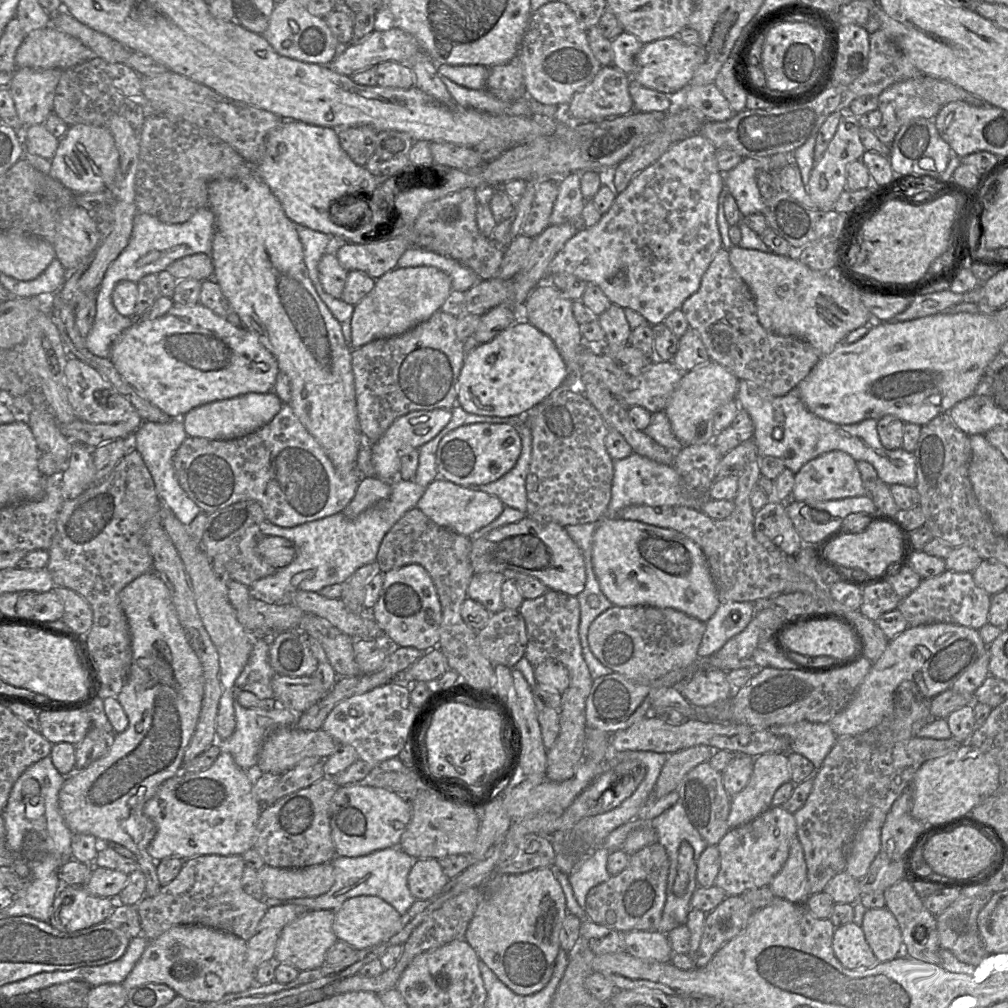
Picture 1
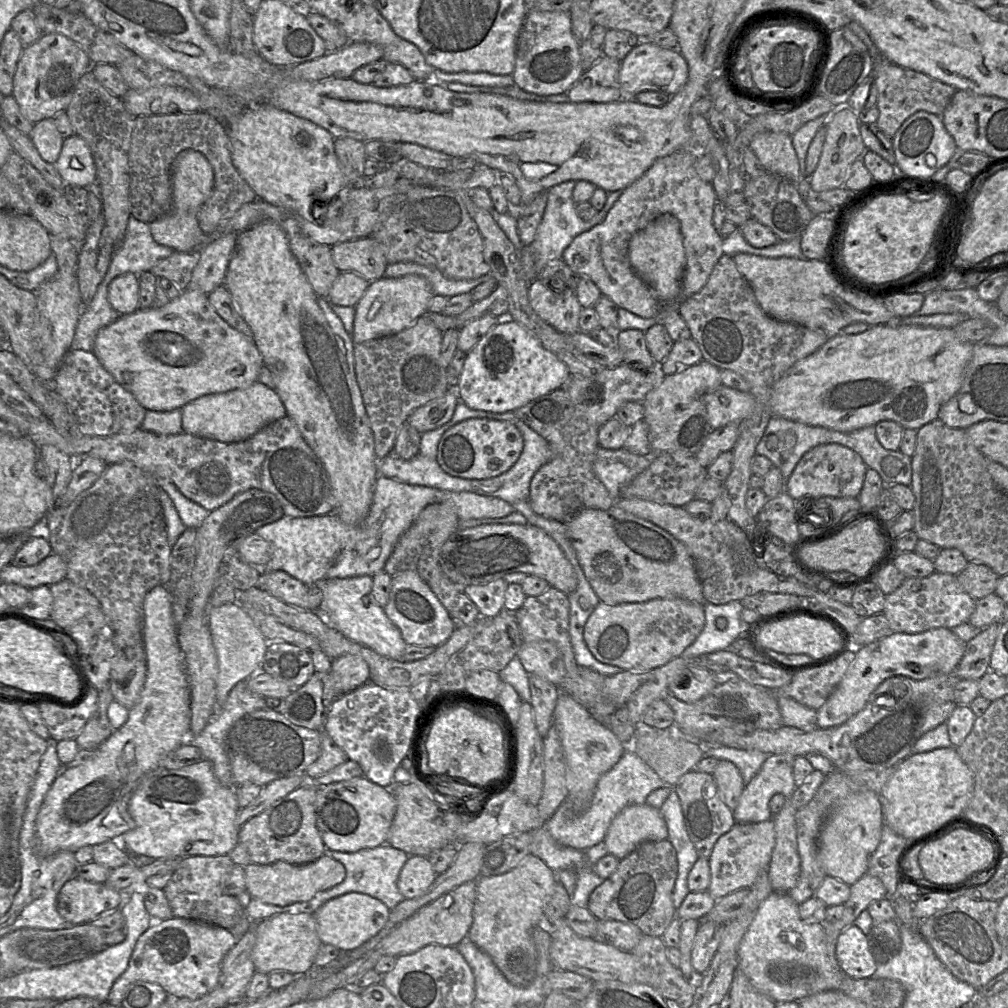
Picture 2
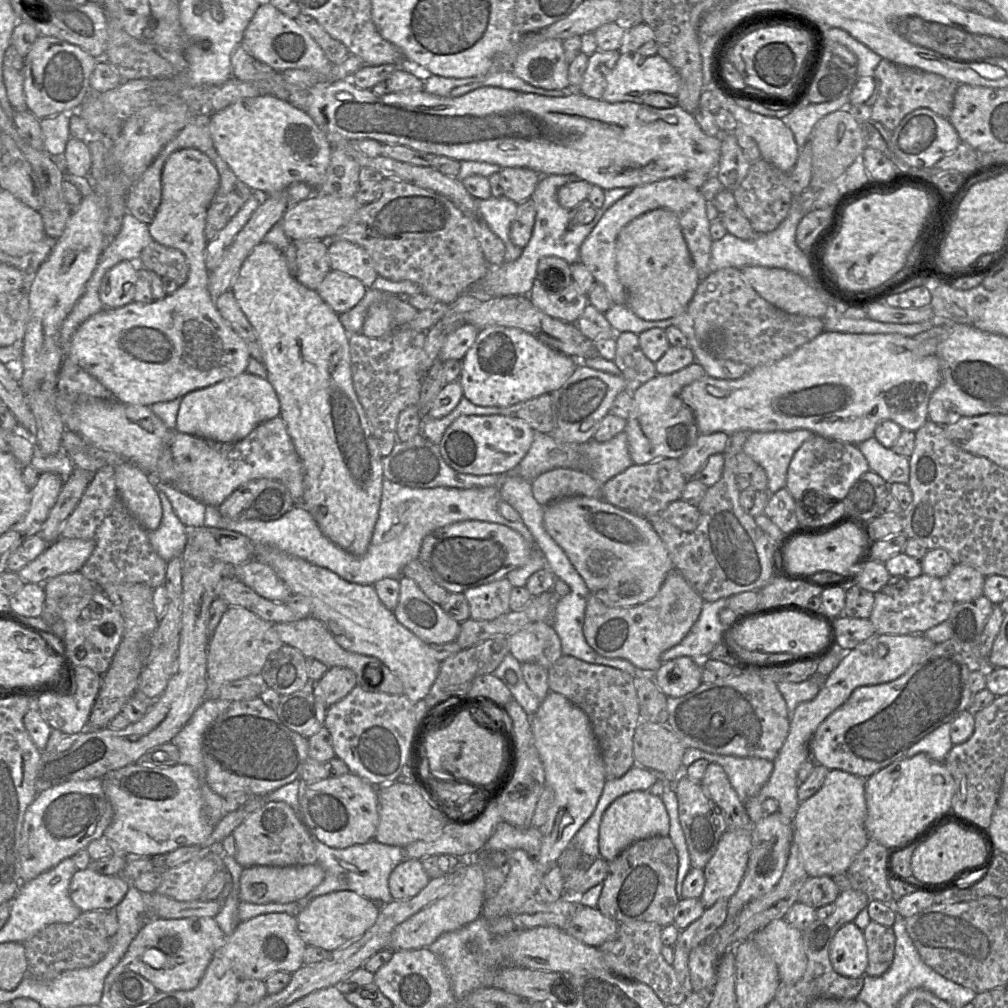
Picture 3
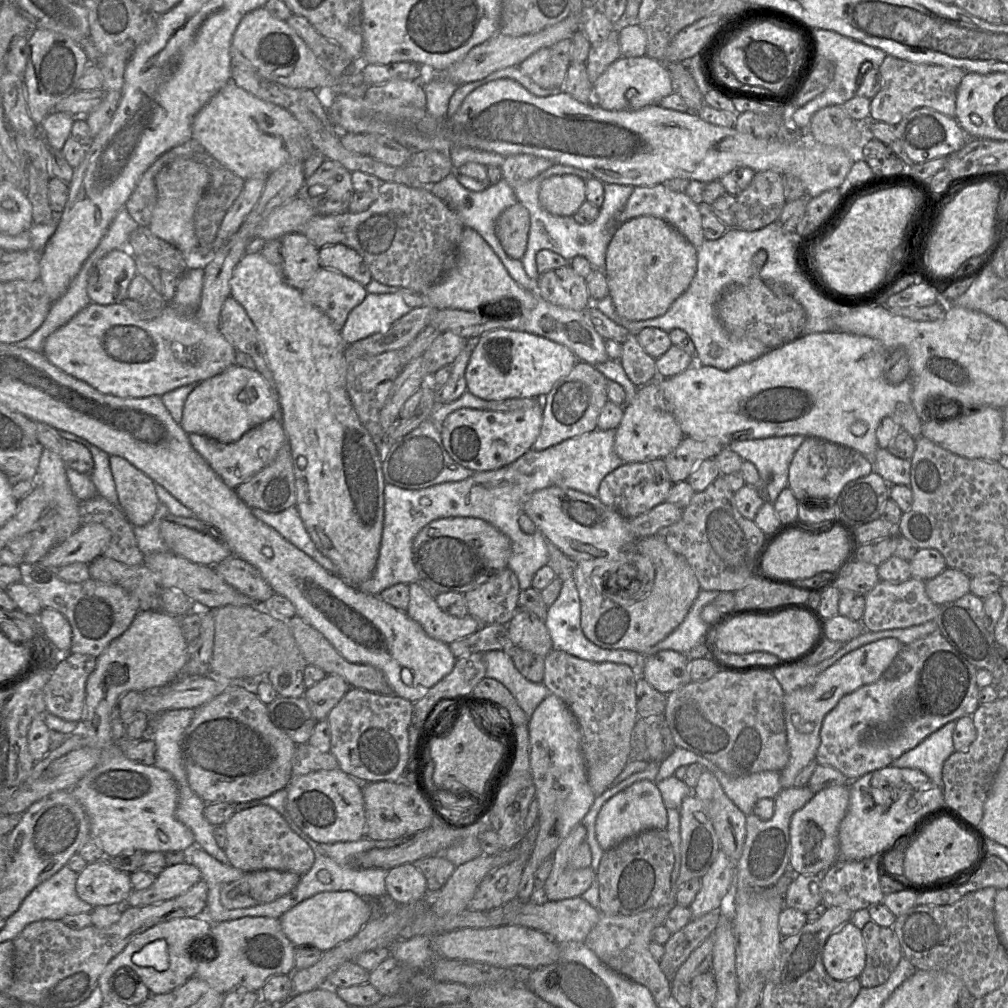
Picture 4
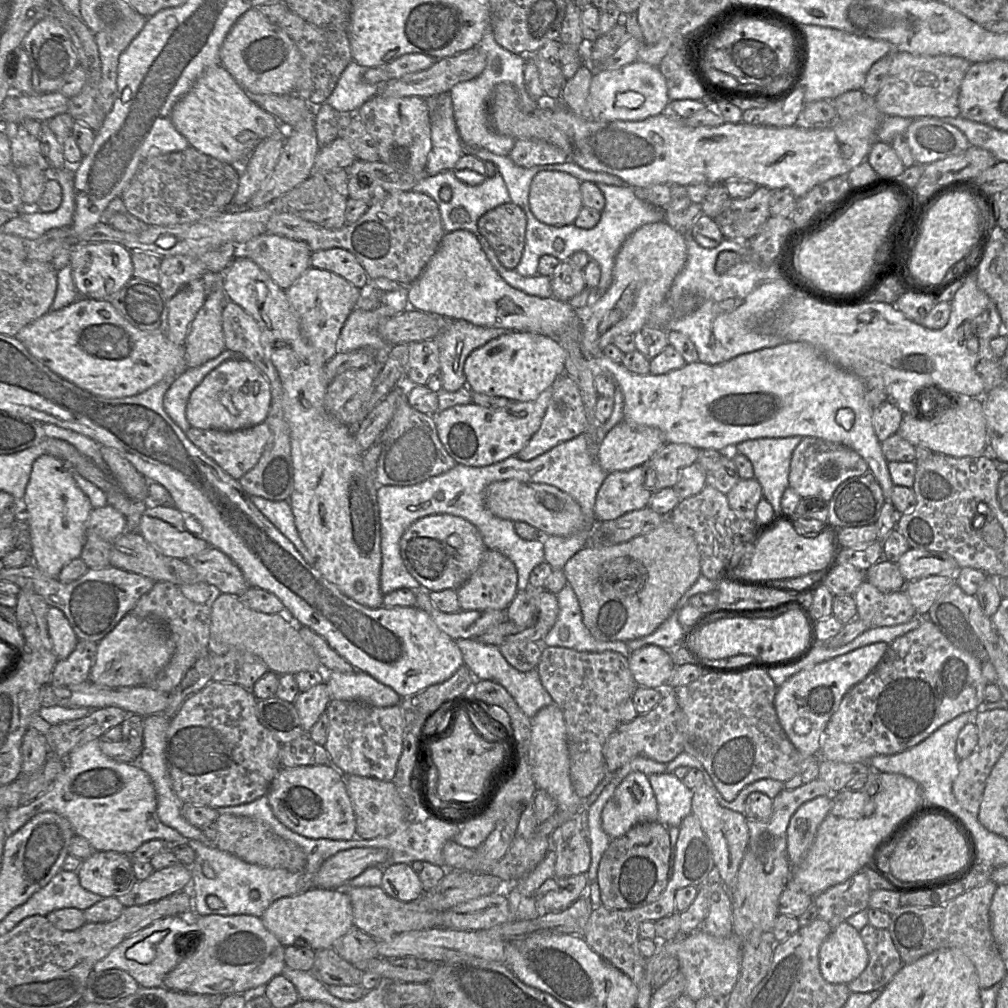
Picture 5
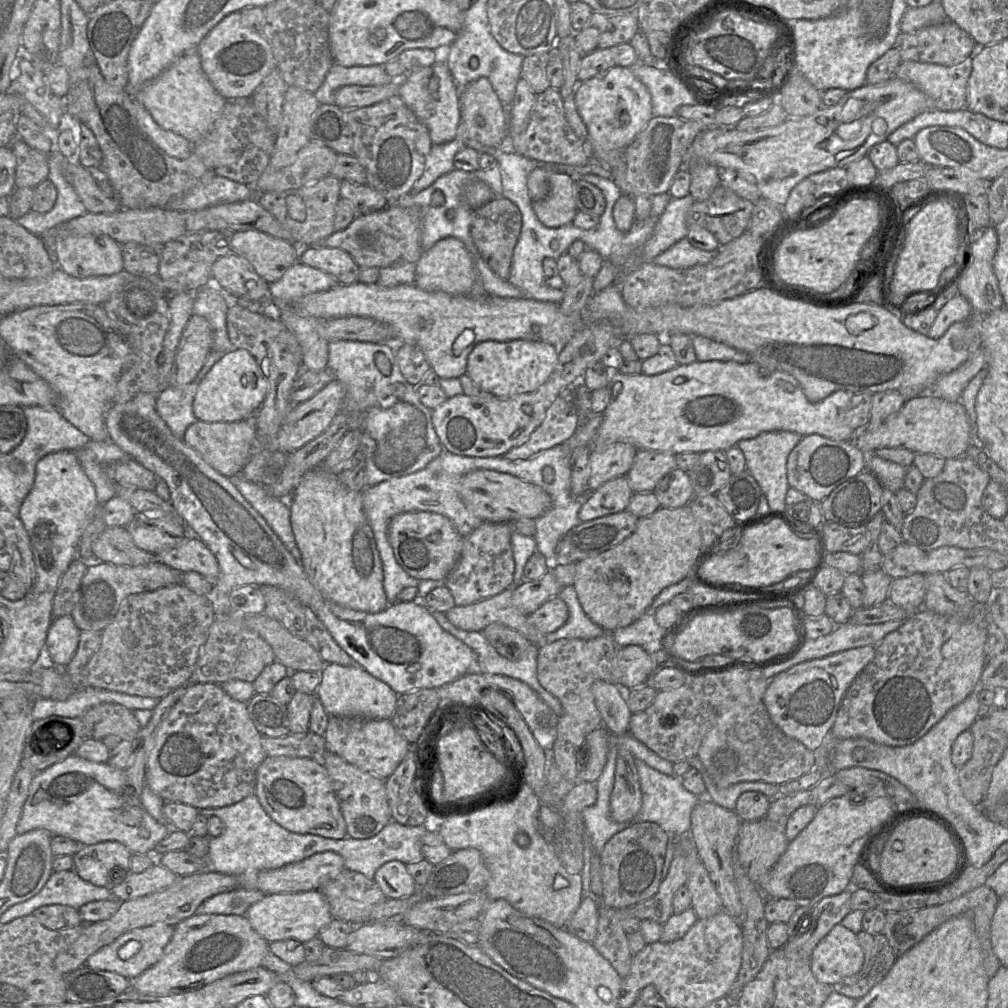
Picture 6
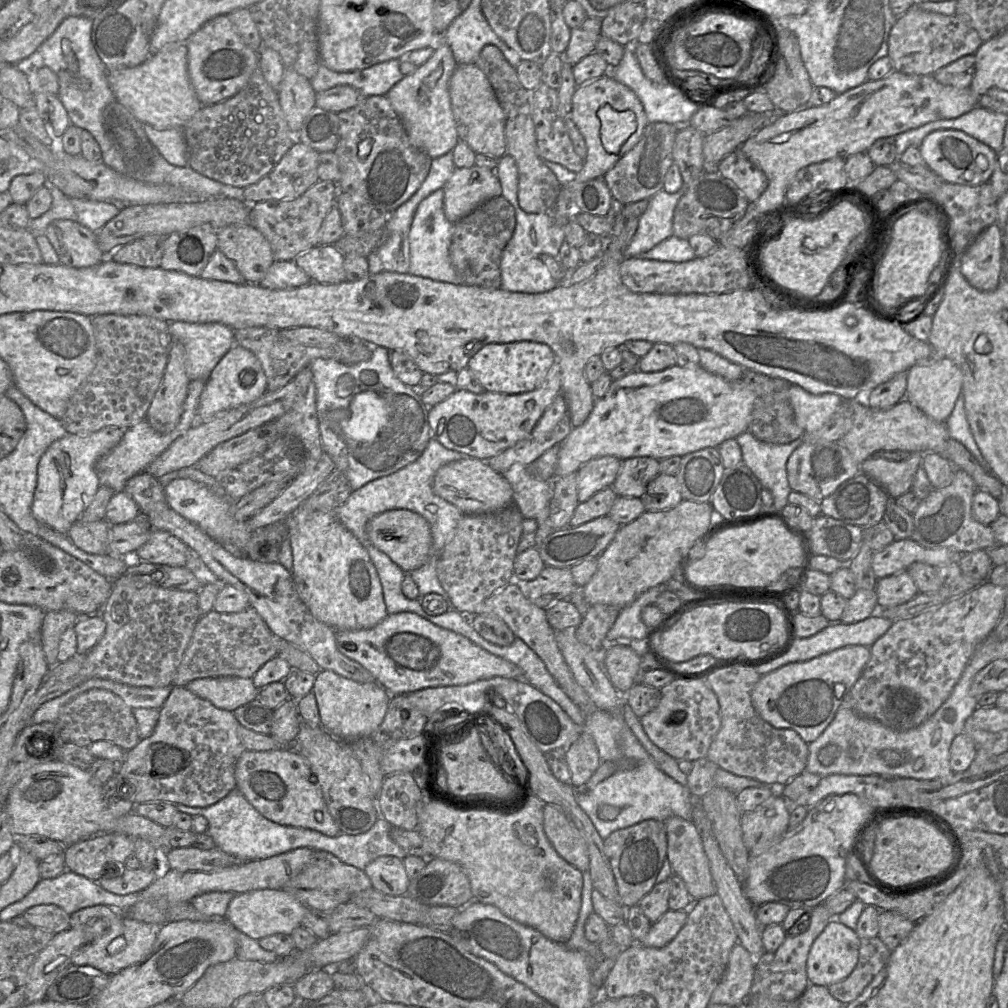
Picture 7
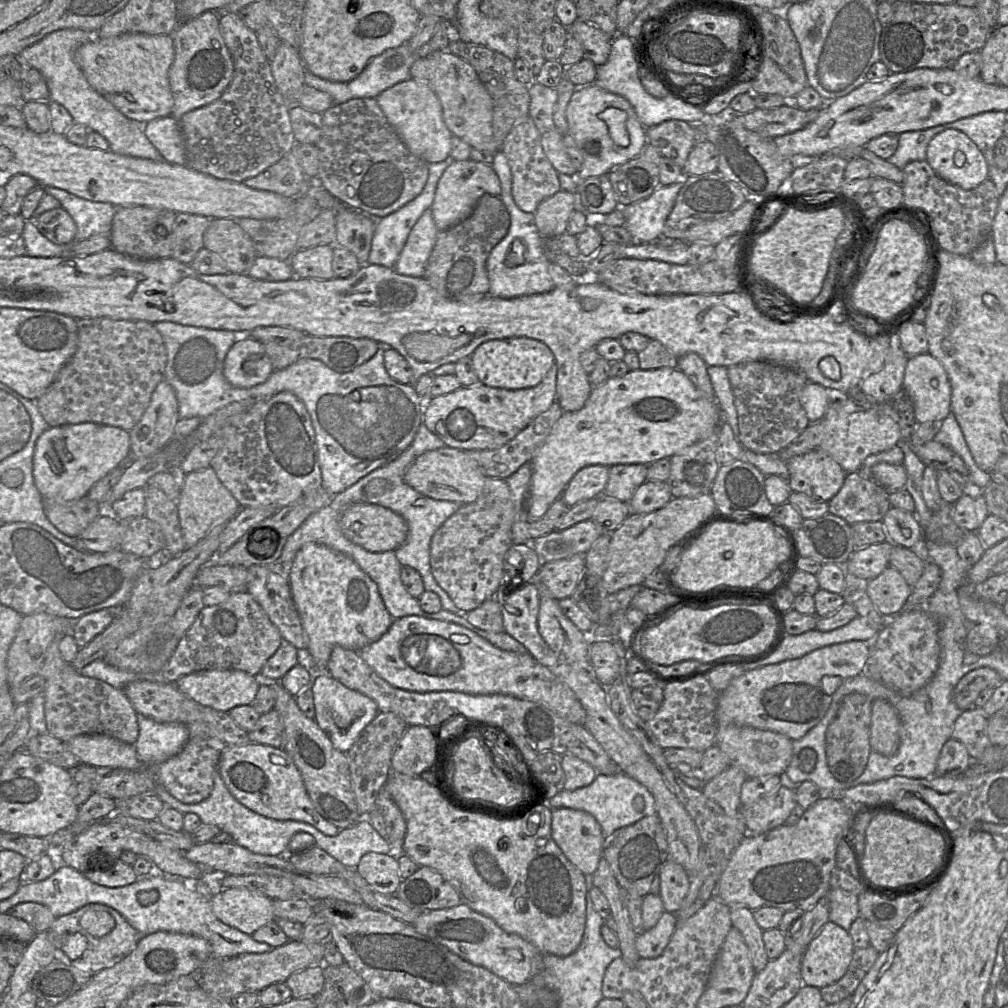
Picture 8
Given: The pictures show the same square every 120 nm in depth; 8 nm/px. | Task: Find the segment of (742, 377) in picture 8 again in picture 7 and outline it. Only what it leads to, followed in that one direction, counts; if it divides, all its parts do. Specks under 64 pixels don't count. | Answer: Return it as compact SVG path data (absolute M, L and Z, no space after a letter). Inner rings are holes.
M746 372L750 378L750 388L756 393L748 430L756 439L772 443L787 444L804 434L804 430L796 423L793 409L789 402L788 381L769 377L762 373Z

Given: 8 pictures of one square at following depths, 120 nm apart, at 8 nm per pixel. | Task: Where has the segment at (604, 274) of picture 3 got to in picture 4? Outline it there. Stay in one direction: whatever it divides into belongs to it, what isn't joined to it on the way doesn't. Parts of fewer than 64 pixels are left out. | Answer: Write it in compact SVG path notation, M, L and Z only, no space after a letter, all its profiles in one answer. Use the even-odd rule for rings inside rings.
M663 184L634 187L625 206L616 215L613 227L617 228L620 224L639 216L654 216L666 221L696 249L700 248L705 241L702 229L702 215L698 205L687 194L671 191Z

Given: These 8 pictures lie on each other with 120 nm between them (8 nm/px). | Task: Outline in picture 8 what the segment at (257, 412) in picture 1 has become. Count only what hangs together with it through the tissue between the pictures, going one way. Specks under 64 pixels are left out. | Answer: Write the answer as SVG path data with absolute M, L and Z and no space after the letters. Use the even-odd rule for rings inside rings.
M242 335L237 336L223 365L224 377L237 388L250 388L261 384L273 371L263 343Z

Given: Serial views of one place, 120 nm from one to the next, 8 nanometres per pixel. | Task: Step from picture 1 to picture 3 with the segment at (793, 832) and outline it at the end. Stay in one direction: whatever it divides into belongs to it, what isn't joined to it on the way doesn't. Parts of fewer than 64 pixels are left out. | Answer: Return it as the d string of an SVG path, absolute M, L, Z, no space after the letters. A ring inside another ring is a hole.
M751 829L726 830L705 866L705 886L700 900L707 909L720 899L729 900L737 891L752 850Z

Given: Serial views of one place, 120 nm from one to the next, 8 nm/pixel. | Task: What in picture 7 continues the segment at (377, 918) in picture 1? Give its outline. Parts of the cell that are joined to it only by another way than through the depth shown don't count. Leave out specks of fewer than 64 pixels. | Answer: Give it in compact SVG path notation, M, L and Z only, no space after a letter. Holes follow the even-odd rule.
M262 889L236 894L228 905L225 918L236 929L258 941L274 934L291 934L295 928L302 926L302 921L309 909L293 895L282 889Z

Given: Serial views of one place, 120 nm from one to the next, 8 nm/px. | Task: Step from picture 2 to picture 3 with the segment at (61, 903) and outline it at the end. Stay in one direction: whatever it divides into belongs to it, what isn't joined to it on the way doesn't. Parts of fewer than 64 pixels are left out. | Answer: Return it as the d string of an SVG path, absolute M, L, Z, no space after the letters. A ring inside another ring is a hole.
M87 867L74 872L69 896L81 912L114 911L131 883L122 875L102 875Z

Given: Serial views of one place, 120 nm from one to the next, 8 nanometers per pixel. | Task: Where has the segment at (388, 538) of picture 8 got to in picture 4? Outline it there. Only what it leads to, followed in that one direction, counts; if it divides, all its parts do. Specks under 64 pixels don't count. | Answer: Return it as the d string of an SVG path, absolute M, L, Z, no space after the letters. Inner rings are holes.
M450 517L434 520L423 527L412 543L412 560L419 579L427 582L436 592L465 592L476 588L502 571L511 554L510 539L490 523L475 517Z

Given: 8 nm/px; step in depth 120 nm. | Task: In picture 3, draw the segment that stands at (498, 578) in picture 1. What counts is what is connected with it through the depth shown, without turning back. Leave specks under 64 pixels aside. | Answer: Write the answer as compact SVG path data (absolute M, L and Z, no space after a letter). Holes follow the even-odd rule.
M504 577L464 591L470 608L470 618L493 620L508 612L512 588L510 581Z

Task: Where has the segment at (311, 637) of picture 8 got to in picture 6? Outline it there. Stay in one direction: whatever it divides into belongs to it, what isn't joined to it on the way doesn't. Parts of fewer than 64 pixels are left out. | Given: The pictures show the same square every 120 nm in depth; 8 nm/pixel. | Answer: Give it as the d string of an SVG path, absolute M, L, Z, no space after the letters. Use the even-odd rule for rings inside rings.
M316 467L307 471L287 499L301 565L322 596L338 605L366 613L387 608L383 566L374 533L362 503L362 492L342 486L338 476Z

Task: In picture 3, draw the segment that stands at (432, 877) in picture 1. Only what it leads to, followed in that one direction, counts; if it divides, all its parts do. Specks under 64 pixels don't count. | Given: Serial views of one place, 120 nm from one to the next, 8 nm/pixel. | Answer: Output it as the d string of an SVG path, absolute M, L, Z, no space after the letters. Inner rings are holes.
M405 858L389 876L389 891L394 900L410 899L420 893L429 880L421 860Z

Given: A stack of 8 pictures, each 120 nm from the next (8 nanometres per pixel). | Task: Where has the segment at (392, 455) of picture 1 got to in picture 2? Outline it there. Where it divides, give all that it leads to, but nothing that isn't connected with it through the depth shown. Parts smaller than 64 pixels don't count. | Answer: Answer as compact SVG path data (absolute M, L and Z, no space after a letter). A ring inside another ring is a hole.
M451 389L442 397L414 410L406 421L420 434L435 430L451 420L458 402L456 389Z

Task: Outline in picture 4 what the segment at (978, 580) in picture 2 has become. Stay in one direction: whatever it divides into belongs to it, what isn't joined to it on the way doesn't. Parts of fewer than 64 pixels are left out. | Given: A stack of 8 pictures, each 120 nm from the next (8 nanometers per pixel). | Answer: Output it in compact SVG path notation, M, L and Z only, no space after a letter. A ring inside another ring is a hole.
M947 567L936 577L925 581L926 594L936 605L952 602L970 593L970 580L971 577L962 571Z

